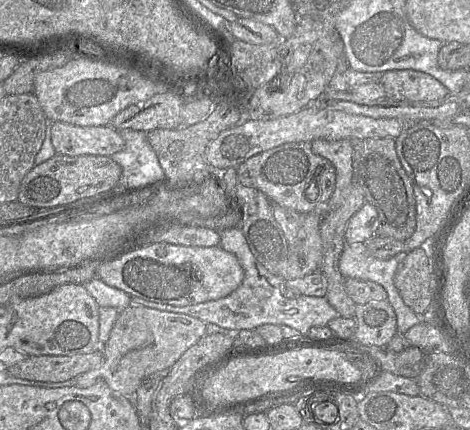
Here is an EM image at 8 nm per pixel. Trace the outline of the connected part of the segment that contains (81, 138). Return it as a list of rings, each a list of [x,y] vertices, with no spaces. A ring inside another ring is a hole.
[[[56,121],[52,126],[52,145],[57,154],[68,156],[108,156],[124,149],[120,132],[111,125],[78,126]]]

